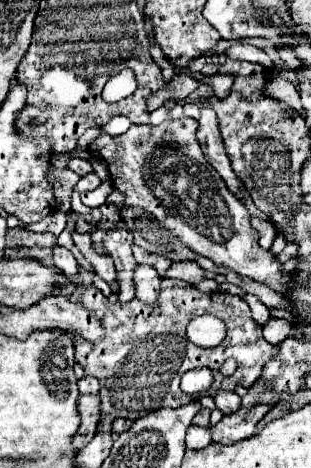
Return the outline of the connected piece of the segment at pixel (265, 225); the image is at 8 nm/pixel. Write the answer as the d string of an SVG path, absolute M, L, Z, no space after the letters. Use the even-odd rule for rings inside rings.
M252 217L252 227L260 233L260 247L264 251L270 251L276 239L276 227L268 219L262 219L262 217Z

